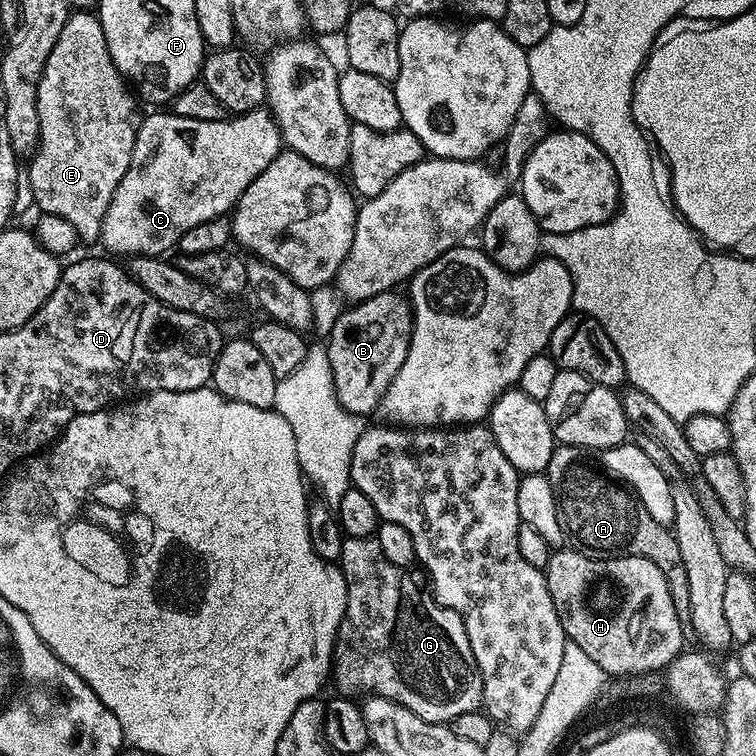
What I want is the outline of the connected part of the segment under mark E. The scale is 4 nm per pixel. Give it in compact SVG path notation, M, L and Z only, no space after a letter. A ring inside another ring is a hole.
M80 10L75 14L69 15L64 24L62 34L58 34L58 42L54 42L54 50L50 50L50 58L46 58L46 66L42 70L42 78L38 82L38 122L40 123L40 146L36 150L36 155L31 157L28 168L28 180L32 183L32 196L36 199L36 204L41 213L57 215L58 218L64 218L76 231L76 239L81 245L96 244L100 238L100 227L104 221L106 210L114 198L114 190L118 190L118 182L126 174L126 170L132 164L132 155L134 154L134 142L140 129L142 112L136 109L137 97L130 91L120 71L112 65L110 50L106 46L104 31L100 25L99 19L87 11Z

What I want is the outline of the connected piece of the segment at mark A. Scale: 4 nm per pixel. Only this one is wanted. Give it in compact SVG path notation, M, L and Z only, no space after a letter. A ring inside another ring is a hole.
M571 446L557 447L552 460L547 466L546 475L552 481L556 513L560 516L560 524L564 527L566 540L575 551L596 556L600 560L613 560L619 556L637 556L646 558L662 570L666 582L670 586L670 594L674 598L674 610L678 610L678 622L690 625L688 603L690 602L690 586L686 583L686 566L682 566L682 553L678 551L675 535L665 525L654 522L640 501L623 483L617 482L607 471L599 467L591 468L586 461L580 460L581 453Z

